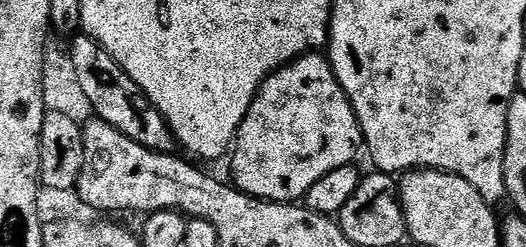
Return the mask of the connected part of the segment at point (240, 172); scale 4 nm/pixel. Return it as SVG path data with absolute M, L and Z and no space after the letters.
M319 52L304 54L302 58L272 72L255 94L239 133L235 135L233 153L230 155L230 181L235 189L248 194L250 198L295 204L306 199L309 188L317 184L321 176L329 176L333 168L352 165L359 150L361 154L363 145L359 121L330 61Z

